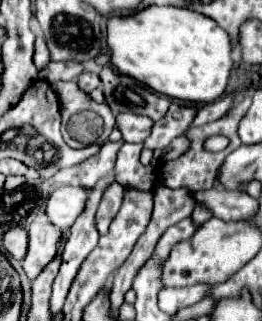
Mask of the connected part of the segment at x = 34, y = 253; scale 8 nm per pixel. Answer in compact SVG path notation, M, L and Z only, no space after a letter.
M38 219L28 227L28 251L22 259L22 269L30 281L34 281L58 253L58 231L60 229L54 229L46 219Z

